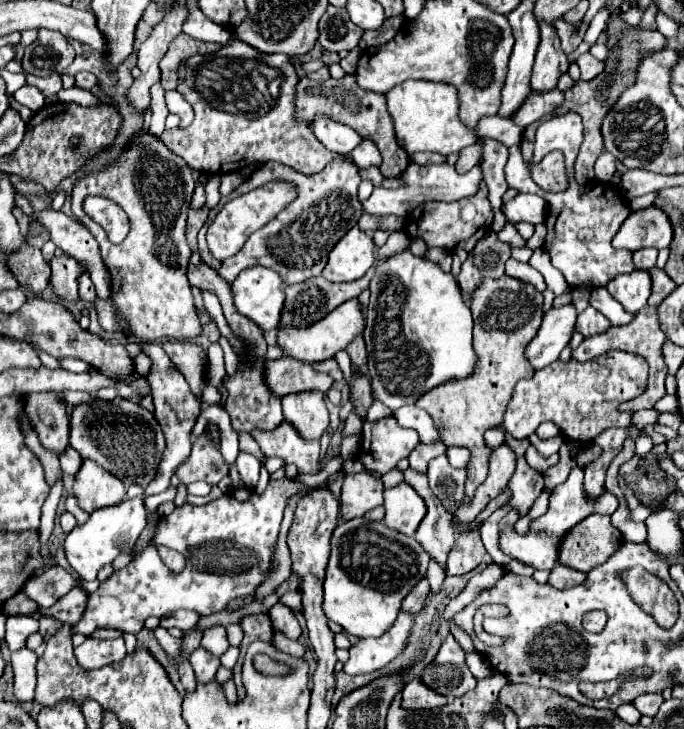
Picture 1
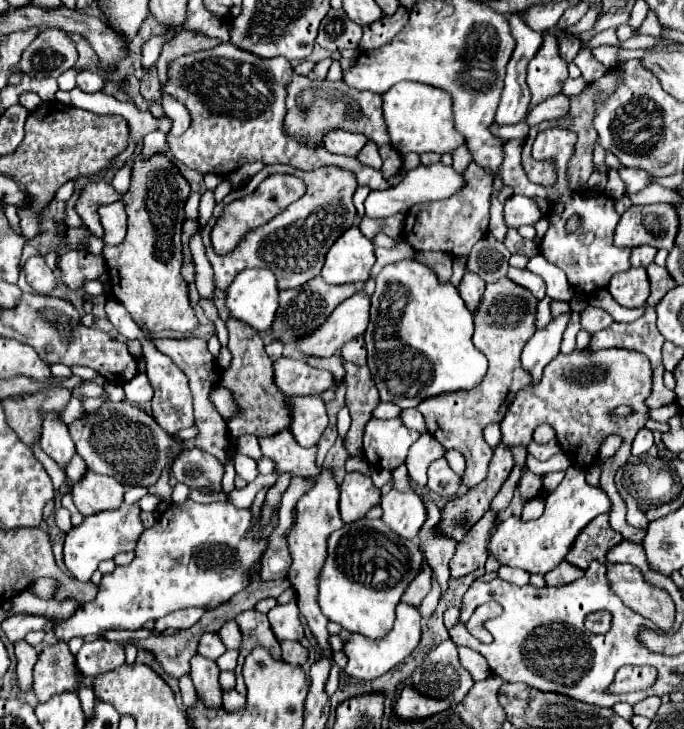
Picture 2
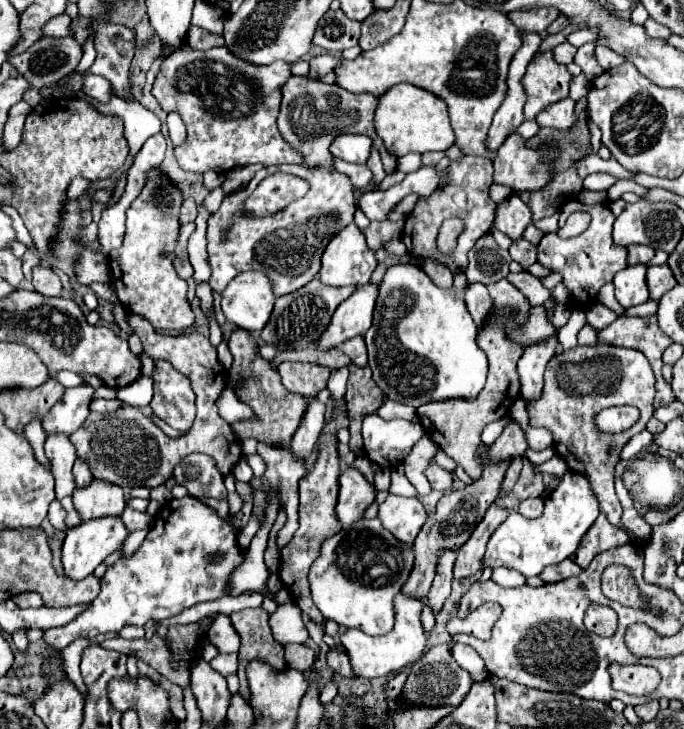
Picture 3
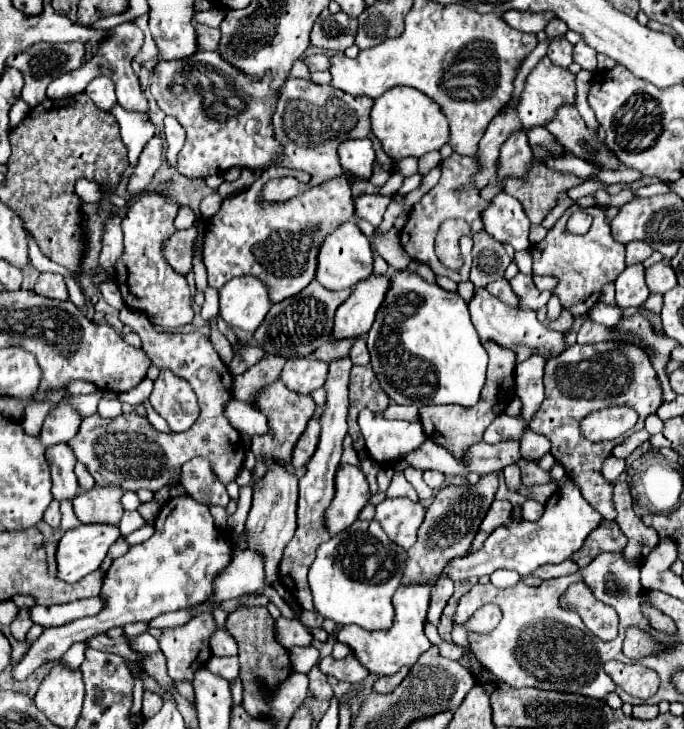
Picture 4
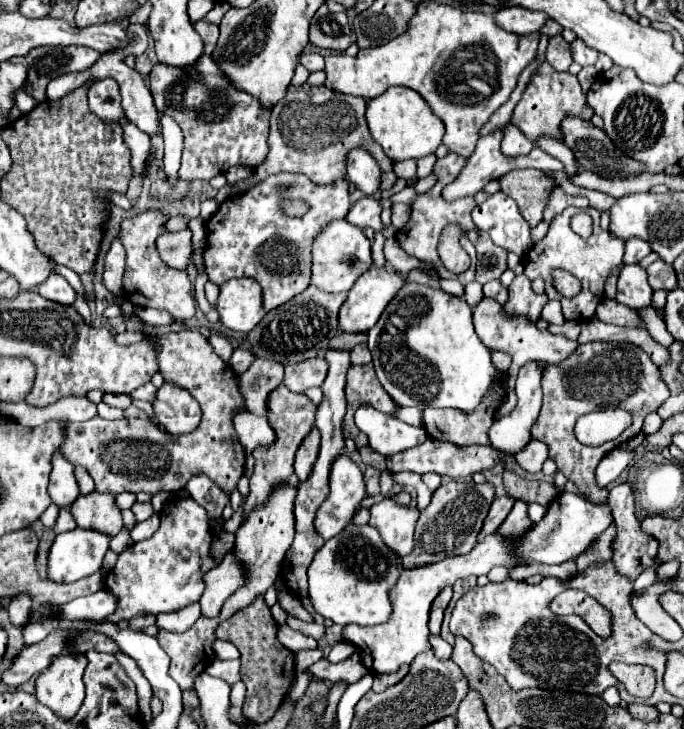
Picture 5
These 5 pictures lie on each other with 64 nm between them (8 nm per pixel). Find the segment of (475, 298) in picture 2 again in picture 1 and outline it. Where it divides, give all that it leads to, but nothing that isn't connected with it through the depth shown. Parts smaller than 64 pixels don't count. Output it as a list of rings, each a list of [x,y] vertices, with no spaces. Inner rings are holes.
[[[470,252],[468,260],[462,264],[460,274],[458,274],[458,282],[460,282],[464,296],[470,296],[470,292],[480,284],[480,280],[482,280],[482,276],[480,276],[478,268],[472,264],[472,252]]]

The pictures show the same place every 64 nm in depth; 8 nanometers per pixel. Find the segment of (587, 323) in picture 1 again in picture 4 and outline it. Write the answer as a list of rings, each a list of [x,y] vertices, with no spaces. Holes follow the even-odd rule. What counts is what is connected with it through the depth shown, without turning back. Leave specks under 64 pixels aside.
[[[598,302],[596,306],[592,306],[592,314],[588,314],[588,316],[590,316],[590,320],[594,320],[606,328],[612,328],[616,322],[620,322],[622,312],[620,312],[620,308],[612,308],[612,306]]]

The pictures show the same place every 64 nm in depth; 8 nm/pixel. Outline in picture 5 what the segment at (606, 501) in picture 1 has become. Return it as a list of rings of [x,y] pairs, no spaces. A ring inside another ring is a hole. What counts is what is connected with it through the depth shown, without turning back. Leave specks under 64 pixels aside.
[[[564,490],[550,502],[544,518],[532,524],[528,532],[516,538],[504,538],[502,534],[494,532],[492,536],[486,536],[486,540],[478,542],[470,554],[450,556],[436,564],[414,568],[414,570],[400,568],[400,578],[396,586],[390,590],[390,602],[392,602],[390,620],[386,624],[370,626],[370,628],[348,624],[342,630],[342,640],[354,644],[360,650],[362,664],[368,668],[368,672],[372,674],[396,672],[402,664],[412,664],[420,652],[426,652],[432,648],[428,642],[428,614],[430,614],[430,606],[434,598],[444,586],[452,586],[456,580],[462,580],[468,576],[488,574],[494,566],[516,568],[518,564],[526,564],[526,566],[528,564],[562,564],[582,554],[590,546],[590,542],[610,524],[612,524],[612,514],[608,506],[590,504],[578,494]]]

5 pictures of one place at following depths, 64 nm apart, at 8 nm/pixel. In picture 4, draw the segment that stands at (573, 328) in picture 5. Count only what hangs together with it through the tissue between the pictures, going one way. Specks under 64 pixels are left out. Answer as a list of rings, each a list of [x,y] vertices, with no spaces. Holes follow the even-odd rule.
[[[563,308],[560,318],[556,322],[551,323],[548,327],[550,329],[553,329],[552,327],[554,327],[555,330],[564,333],[571,328],[573,322],[574,322],[573,316],[566,309]]]

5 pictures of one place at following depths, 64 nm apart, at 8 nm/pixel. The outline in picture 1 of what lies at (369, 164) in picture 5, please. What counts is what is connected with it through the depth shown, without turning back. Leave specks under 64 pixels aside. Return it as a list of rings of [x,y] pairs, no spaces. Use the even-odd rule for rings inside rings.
[[[324,114],[314,116],[312,130],[314,130],[316,138],[332,152],[352,152],[362,140],[362,136],[358,132],[354,132],[346,124],[340,124]]]

